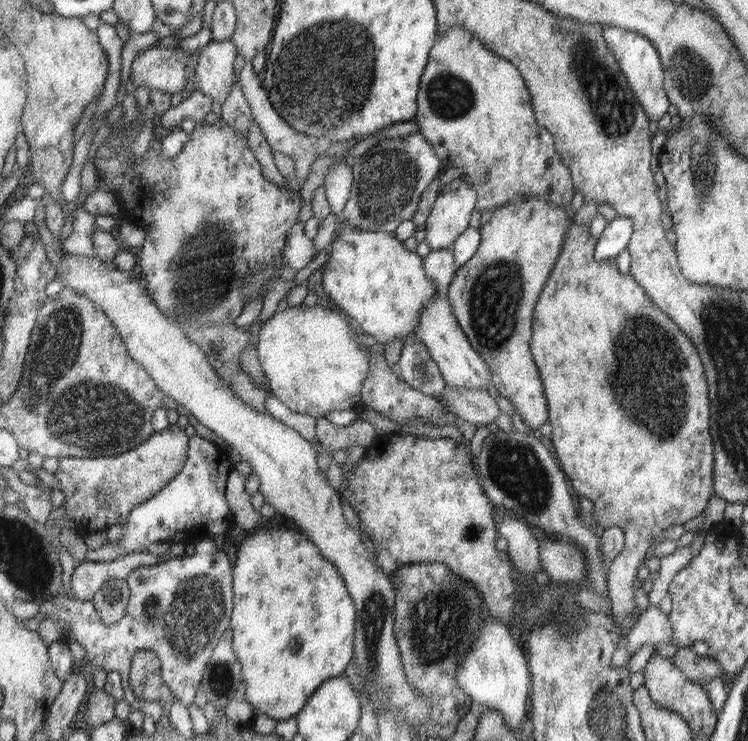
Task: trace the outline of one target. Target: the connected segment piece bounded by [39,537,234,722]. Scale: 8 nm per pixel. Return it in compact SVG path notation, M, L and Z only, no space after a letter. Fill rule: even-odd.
M204 537L195 542L195 551L192 556L174 557L166 562L157 563L154 566L136 568L130 573L126 582L131 587L130 601L127 603L127 614L120 618L114 625L103 622L98 614L92 599L70 598L60 587L60 593L55 597L44 600L40 603L40 617L62 620L68 624L72 633L72 640L78 642L88 653L87 659L93 668L99 667L104 671L116 671L121 674L124 699L132 707L132 710L140 710L146 716L152 716L158 721L163 714L162 703L142 701L136 698L132 687L129 685L129 674L132 659L137 652L155 652L161 662L161 677L165 684L172 691L172 696L180 699L186 708L190 708L198 682L202 680L206 665L212 656L214 647L222 640L222 632L230 628L230 614L232 614L232 588L234 588L234 569L232 562L226 555L226 550L221 550L214 539Z

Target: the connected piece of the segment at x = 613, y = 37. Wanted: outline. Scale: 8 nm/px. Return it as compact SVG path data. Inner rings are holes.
M618 26L604 27L604 38L607 40L608 46L611 47L620 70L626 75L631 90L643 105L643 110L647 113L648 118L656 120L656 122L660 122L660 118L668 118L668 110L672 110L672 101L663 86L666 75L664 74L662 56L656 50L656 46L646 36L622 30Z

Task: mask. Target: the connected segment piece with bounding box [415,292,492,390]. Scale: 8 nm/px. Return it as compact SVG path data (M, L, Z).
M437 293L427 301L423 314L420 314L415 336L427 346L431 358L438 364L446 384L452 387L470 387L487 390L492 381L492 372L483 356L476 351L467 334L453 314L453 304L446 293Z

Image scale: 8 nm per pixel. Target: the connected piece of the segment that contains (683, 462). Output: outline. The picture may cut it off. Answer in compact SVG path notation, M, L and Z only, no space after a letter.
M572 224L568 228L568 234L564 238L563 250L560 250L559 260L552 268L547 285L540 294L540 306L536 306L536 342L532 342L532 350L536 350L536 362L540 362L540 375L544 382L544 390L548 397L548 413L550 424L553 427L552 439L549 444L558 458L557 462L564 474L570 479L572 491L577 497L585 496L593 502L592 516L597 524L604 527L618 525L625 534L625 545L620 554L611 560L606 566L608 597L611 600L612 618L616 626L620 626L622 636L620 642L628 634L627 627L632 629L636 619L642 611L636 606L634 596L637 580L636 573L644 564L646 552L655 546L655 541L661 536L662 531L672 525L683 525L688 520L702 514L702 510L708 506L708 498L712 496L712 484L714 484L714 460L712 460L712 438L710 438L710 399L708 396L708 384L705 370L694 344L690 342L687 334L678 330L674 320L660 310L659 306L649 297L644 287L639 286L631 274L623 275L618 271L613 260L598 262L594 260L594 244L597 239L590 236L588 226Z

